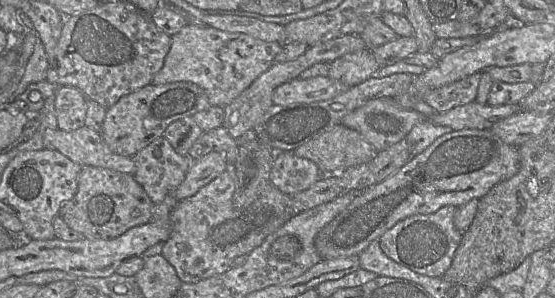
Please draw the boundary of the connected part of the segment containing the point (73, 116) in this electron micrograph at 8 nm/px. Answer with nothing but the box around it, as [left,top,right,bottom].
[55,86,87,131]

